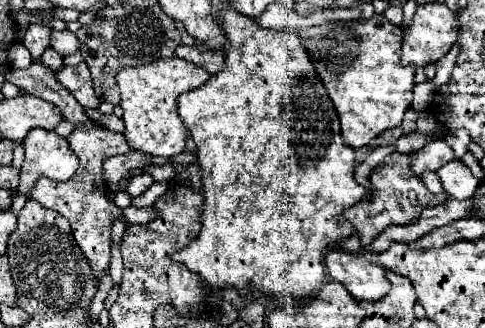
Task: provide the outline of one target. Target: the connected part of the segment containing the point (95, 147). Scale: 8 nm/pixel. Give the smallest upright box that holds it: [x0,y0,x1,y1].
[30,121,130,281]

